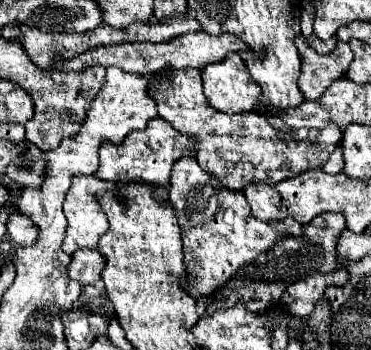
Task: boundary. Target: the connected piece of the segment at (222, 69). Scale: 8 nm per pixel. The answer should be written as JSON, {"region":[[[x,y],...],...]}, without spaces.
{"region":[[[229,54],[223,62],[205,66],[201,80],[207,102],[229,116],[251,112],[261,98],[261,88],[249,76],[239,54]]]}

